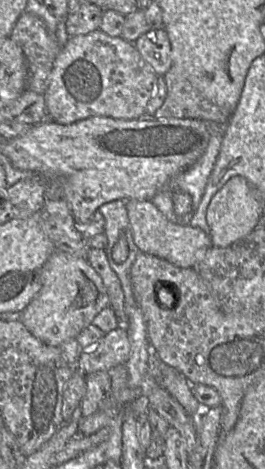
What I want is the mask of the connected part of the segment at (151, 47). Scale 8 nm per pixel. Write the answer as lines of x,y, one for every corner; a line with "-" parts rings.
163,28
148,31
134,43
142,59
158,75
163,77
172,67
172,48

